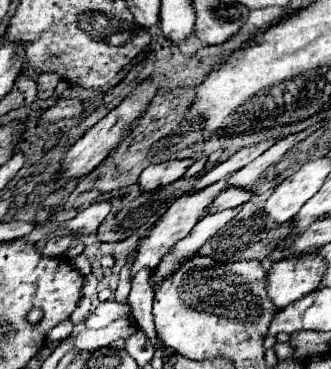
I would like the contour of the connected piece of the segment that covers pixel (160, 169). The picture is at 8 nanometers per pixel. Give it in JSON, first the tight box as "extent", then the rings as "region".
{"extent":[138,159,194,191],"region":[[[174,159],[174,161],[150,165],[140,173],[138,183],[142,189],[148,189],[148,191],[166,187],[166,185],[174,183],[176,179],[180,179],[186,173],[186,169],[192,165],[194,165],[194,159]]]}

